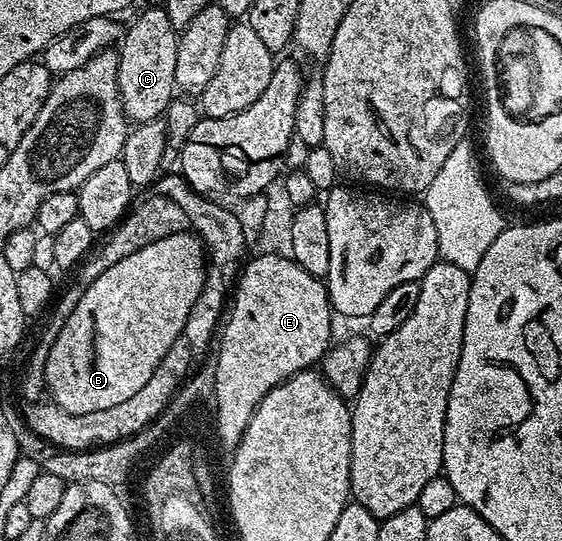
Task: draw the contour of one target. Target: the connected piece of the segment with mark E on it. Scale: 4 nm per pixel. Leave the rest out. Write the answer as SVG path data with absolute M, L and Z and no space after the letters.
M258 254L253 258L246 260L236 281L232 303L216 344L219 361L214 366L217 399L215 414L218 418L212 423L212 428L220 430L220 444L226 450L238 447L240 438L244 438L244 430L248 430L248 422L252 422L252 414L273 388L298 372L313 369L332 347L330 331L334 328L335 317L332 315L330 295L325 283L319 277L308 274L308 270L304 270L289 255Z

